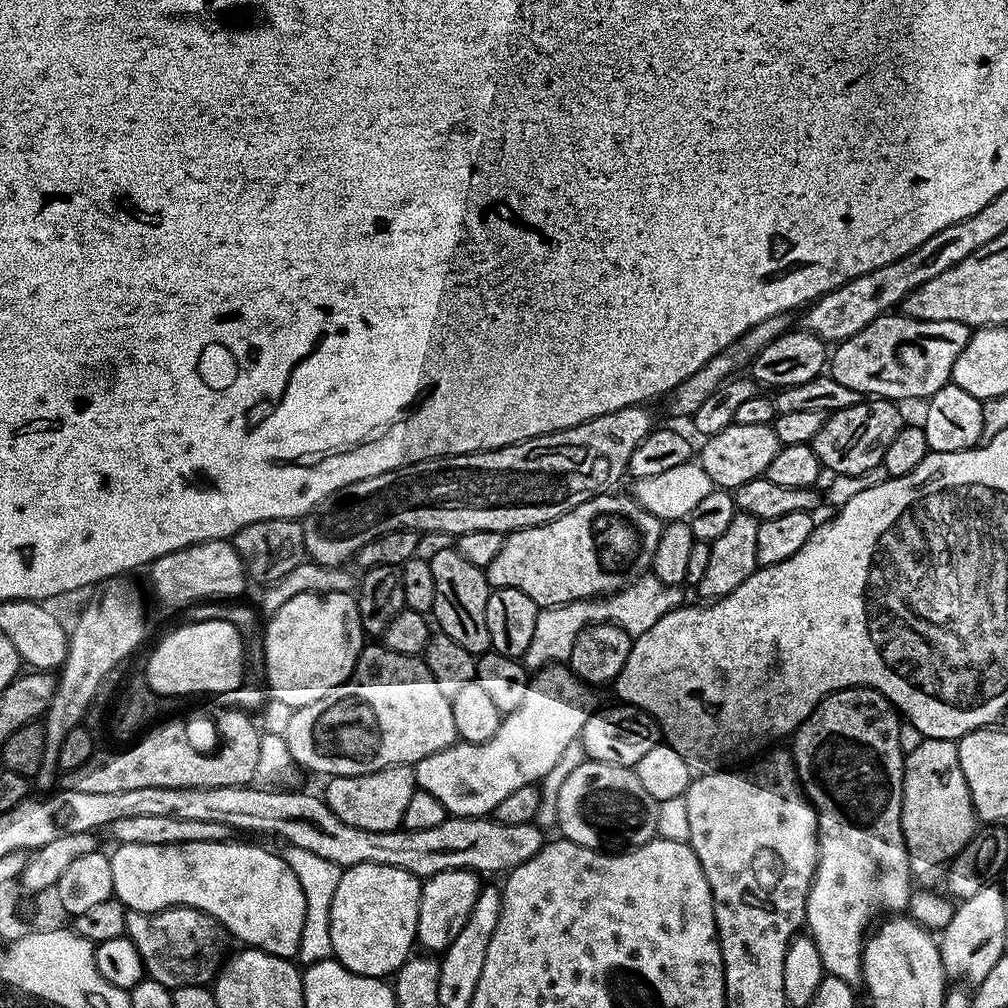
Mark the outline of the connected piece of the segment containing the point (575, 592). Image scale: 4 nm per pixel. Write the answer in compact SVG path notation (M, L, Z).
M597 494L549 524L507 533L498 558L486 569L491 587L522 590L541 608L555 608L575 600L607 598L647 573L658 550L662 522L631 495L608 495L612 494Z

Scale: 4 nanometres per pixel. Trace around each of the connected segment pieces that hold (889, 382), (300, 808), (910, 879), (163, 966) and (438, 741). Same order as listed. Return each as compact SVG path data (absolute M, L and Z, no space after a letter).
M903 314L879 316L870 322L870 326L858 330L858 334L840 341L831 349L830 375L864 398L898 402L902 398L933 396L940 387L951 381L952 367L958 354L962 354L964 347L970 343L970 332L964 326L953 327L952 344L944 345L939 344L935 334L927 330L932 331L918 326L917 321Z
M248 786L243 789L244 792L244 828L248 832L273 832L276 836L281 836L293 848L301 848L302 850L310 850L310 854L318 854L318 858L326 858L326 862L334 862L343 870L353 868L359 864L377 864L378 866L394 866L398 870L406 870L411 876L417 878L427 878L434 874L442 874L446 870L462 870L465 868L467 872L477 874L485 874L484 872L501 872L507 874L512 869L522 866L522 862L526 862L530 858L534 858L534 854L538 854L538 850L543 848L546 843L546 836L543 836L541 825L533 822L530 824L519 824L518 826L506 826L500 824L495 818L477 818L474 816L452 816L444 820L442 826L434 826L431 830L410 830L403 826L396 829L394 832L375 832L374 830L362 830L358 826L350 826L346 822L342 822L342 818L338 818L338 814L334 814L334 810L330 810L327 804L319 795L311 796L308 792L271 792L273 790L268 786Z
M863 686L844 688L841 692L831 692L790 740L792 761L796 763L804 795L816 810L820 835L820 857L806 902L806 928L818 946L818 954L822 954L825 973L853 986L861 983L864 974L864 942L874 921L881 914L903 913L914 891L914 877L900 821L906 759L900 745L901 723L900 713L882 693Z
M168 907L153 914L129 911L124 931L142 958L145 973L163 988L208 984L221 967L225 933L215 918L196 908Z
M365 646L360 651L360 657L356 659L356 671L343 680L338 686L334 686L334 690L330 690L330 694L322 694L322 698L318 698L318 702L310 702L310 706L302 706L295 709L290 718L290 724L286 727L284 733L286 746L292 755L293 765L305 768L308 772L317 772L323 778L331 778L334 776L361 776L362 774L370 774L377 772L383 768L388 768L391 764L407 764L415 766L422 758L430 758L430 754L438 754L438 750L446 750L451 744L457 743L458 737L454 730L454 714L452 713L452 702L447 700L445 695L441 693L436 681L432 679L431 672L423 659L414 656L403 656L397 652L391 652L389 648L383 646Z

